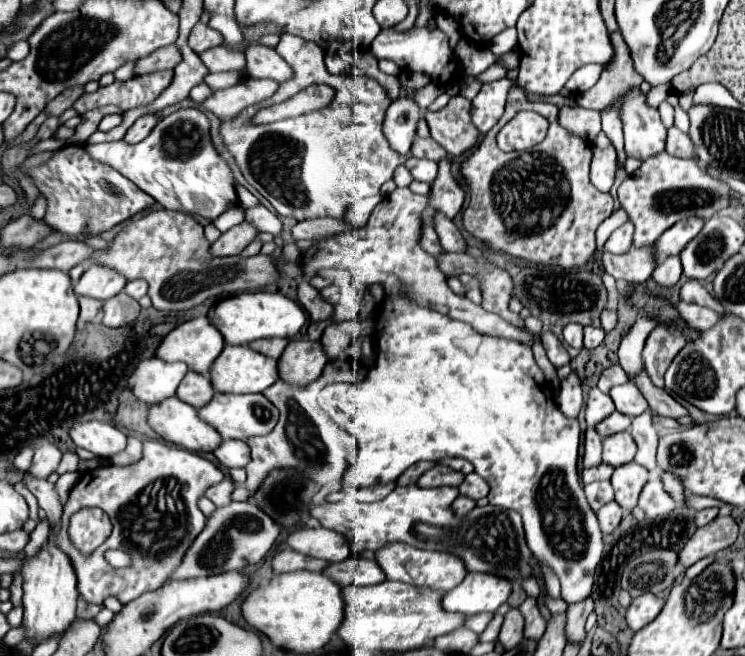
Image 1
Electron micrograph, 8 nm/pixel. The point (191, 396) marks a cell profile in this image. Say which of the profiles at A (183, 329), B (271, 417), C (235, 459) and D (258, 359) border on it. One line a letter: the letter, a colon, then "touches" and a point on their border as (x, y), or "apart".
A: touches (199, 373)
B: touches (206, 403)
C: apart
D: touches (211, 384)

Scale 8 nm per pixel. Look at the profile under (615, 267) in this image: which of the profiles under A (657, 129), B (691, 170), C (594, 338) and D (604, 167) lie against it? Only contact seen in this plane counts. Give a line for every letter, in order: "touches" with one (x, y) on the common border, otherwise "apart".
A: apart
B: touches (641, 245)
C: apart
D: apart

